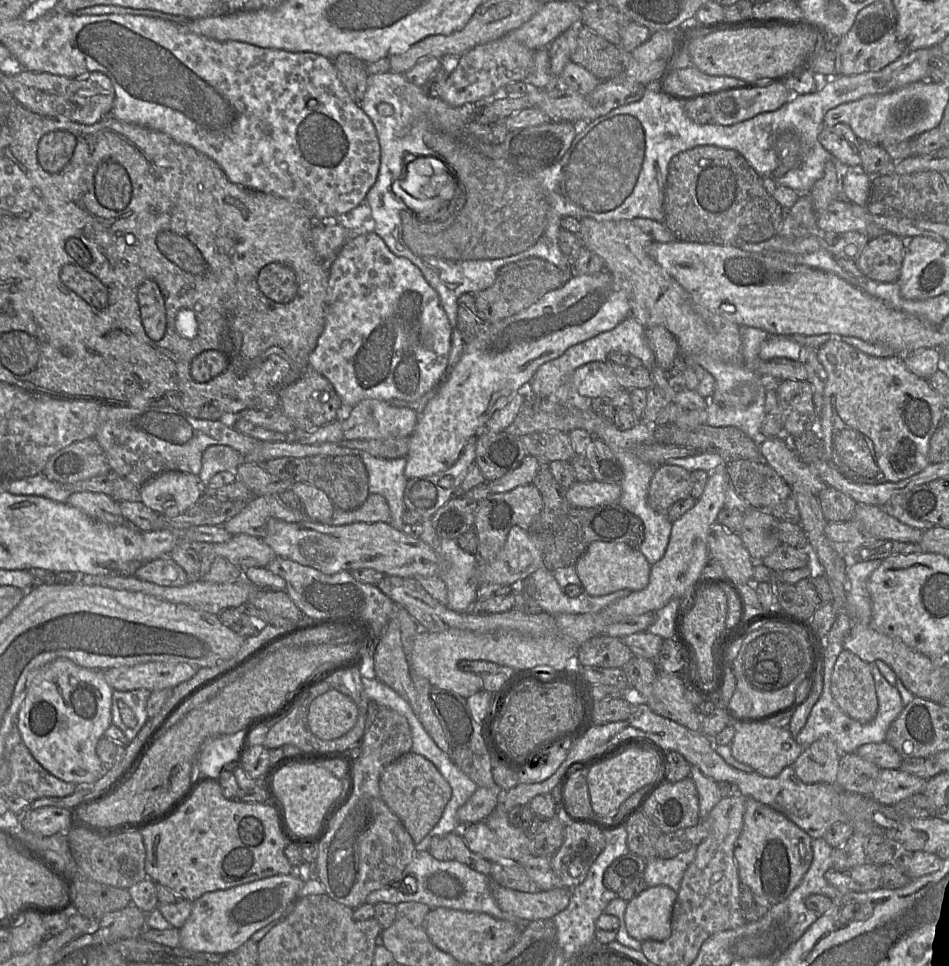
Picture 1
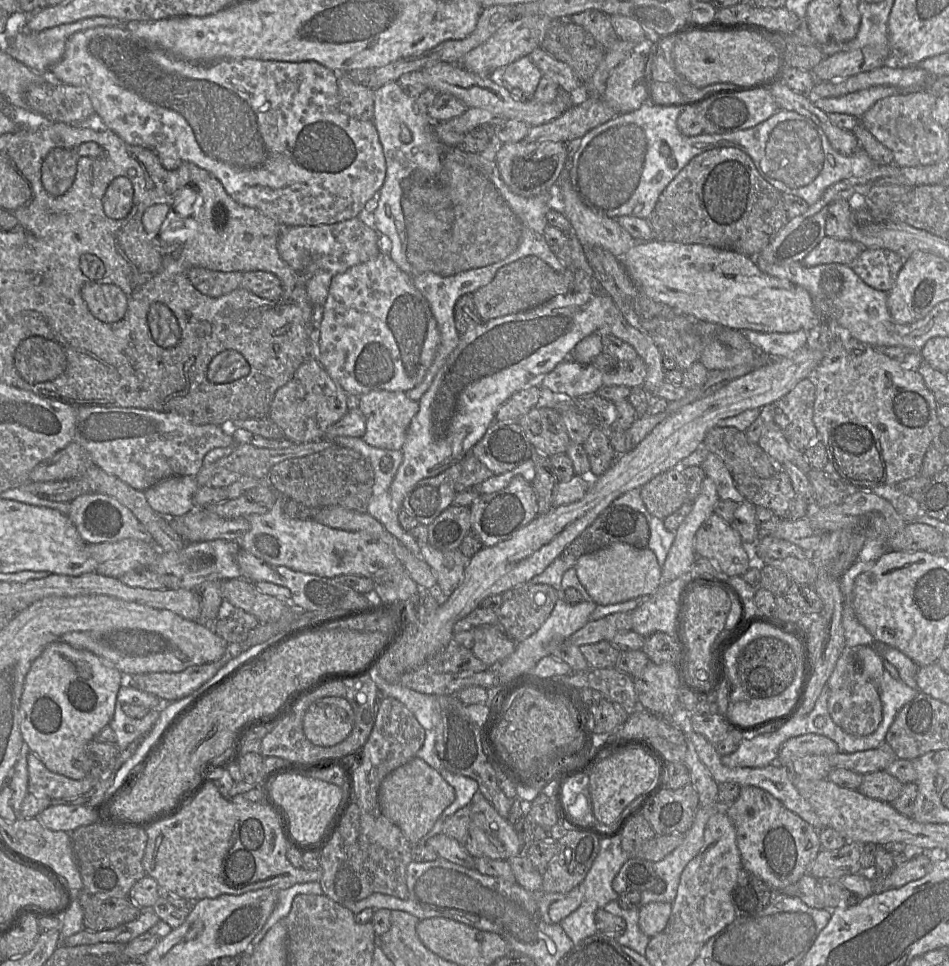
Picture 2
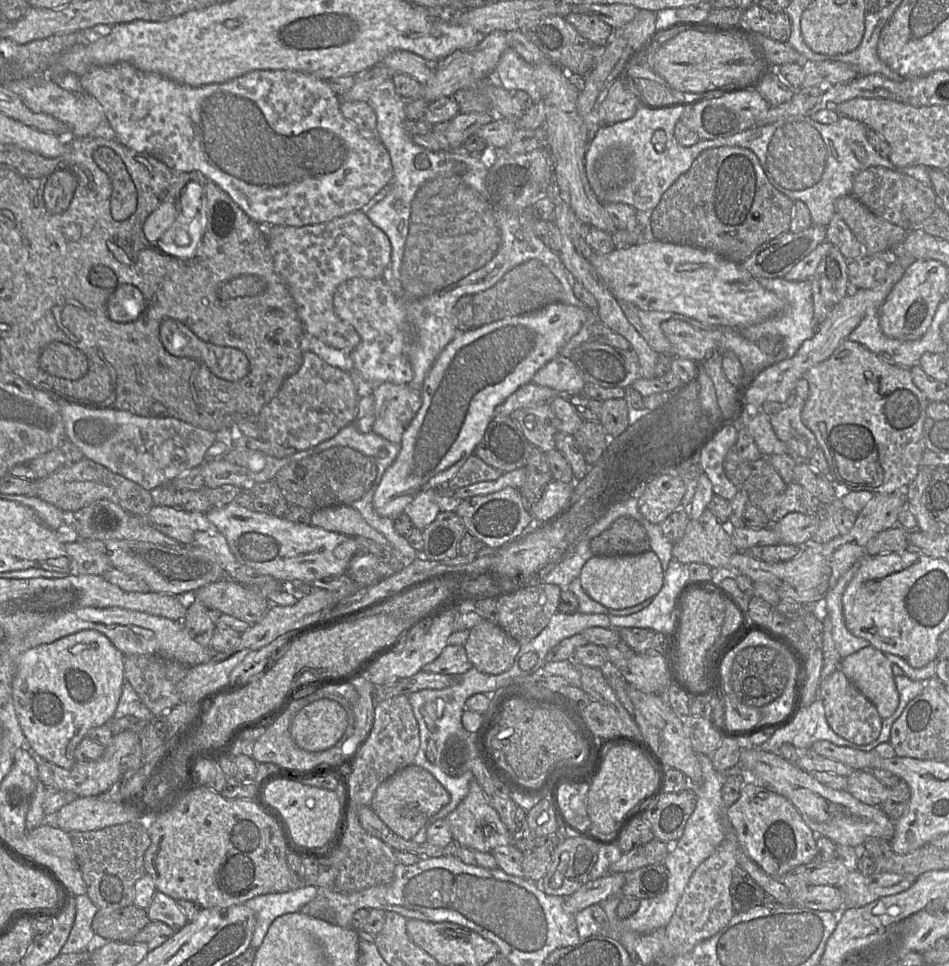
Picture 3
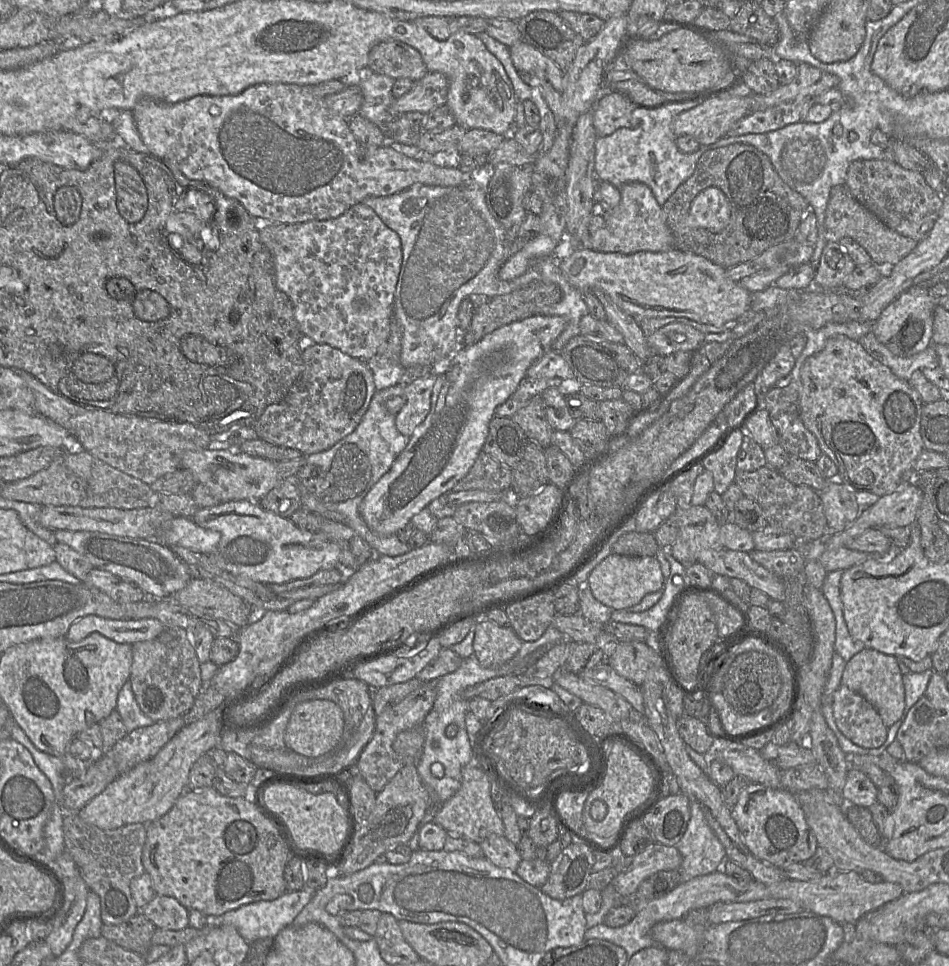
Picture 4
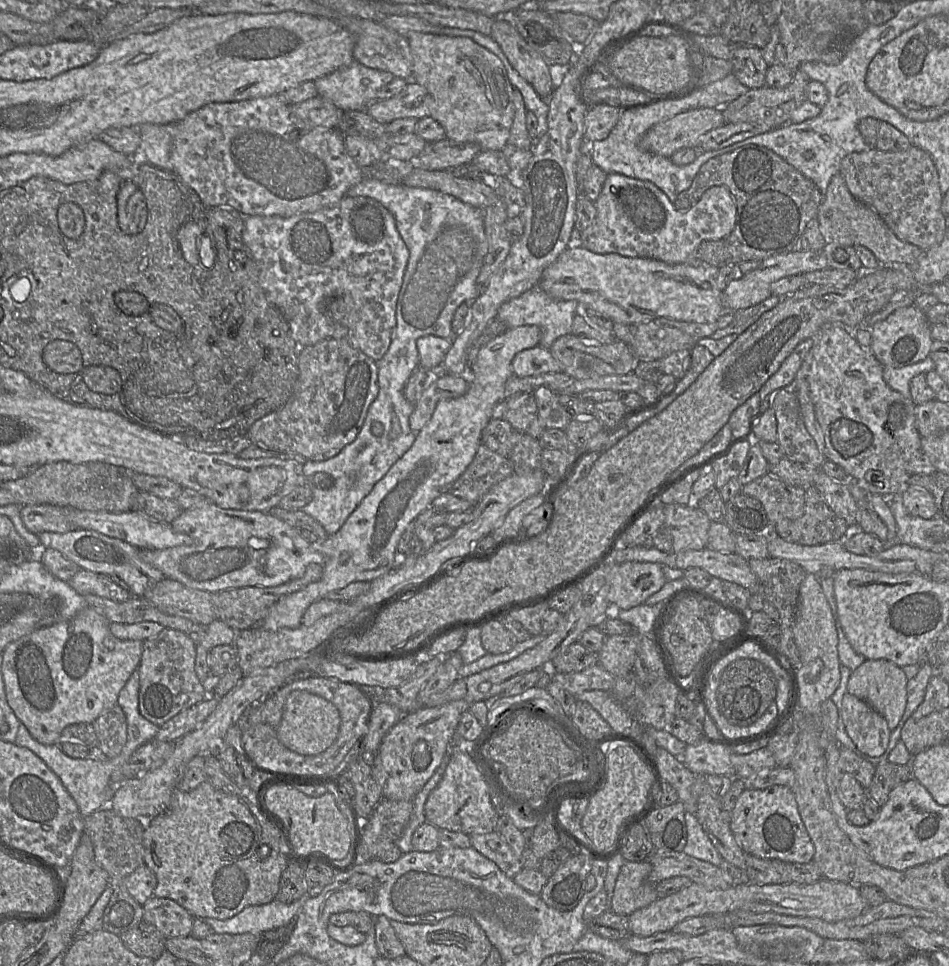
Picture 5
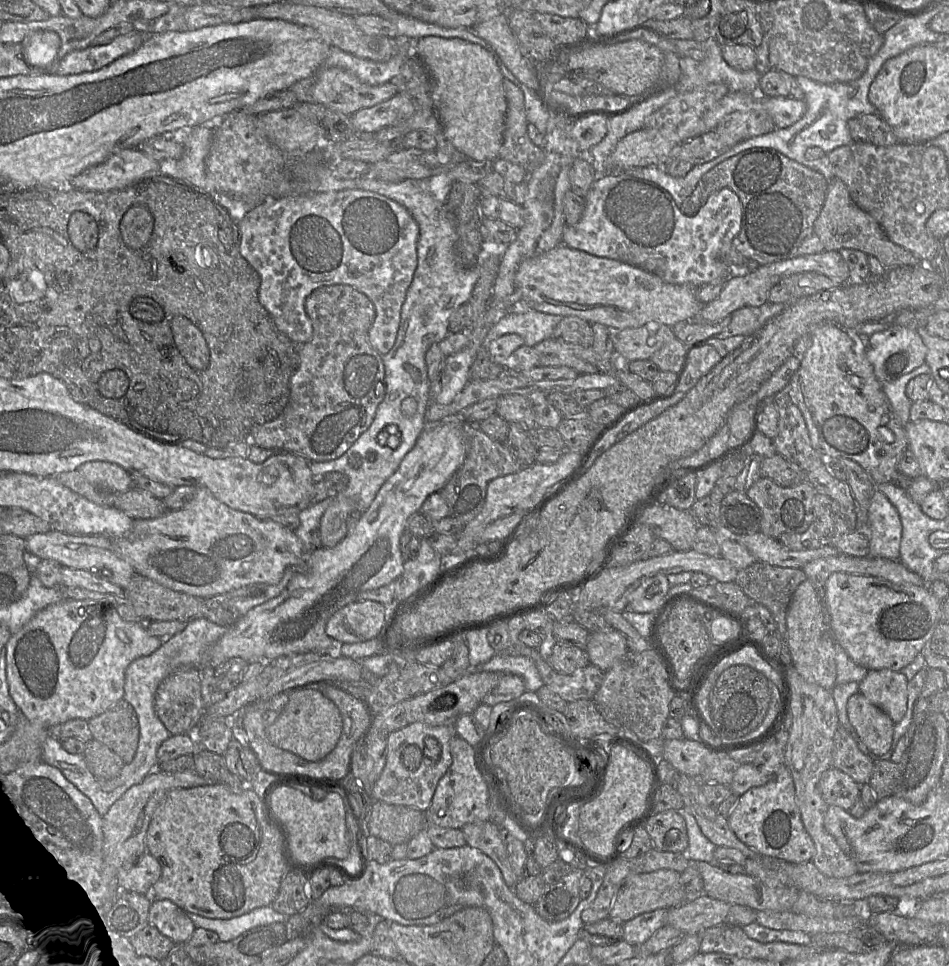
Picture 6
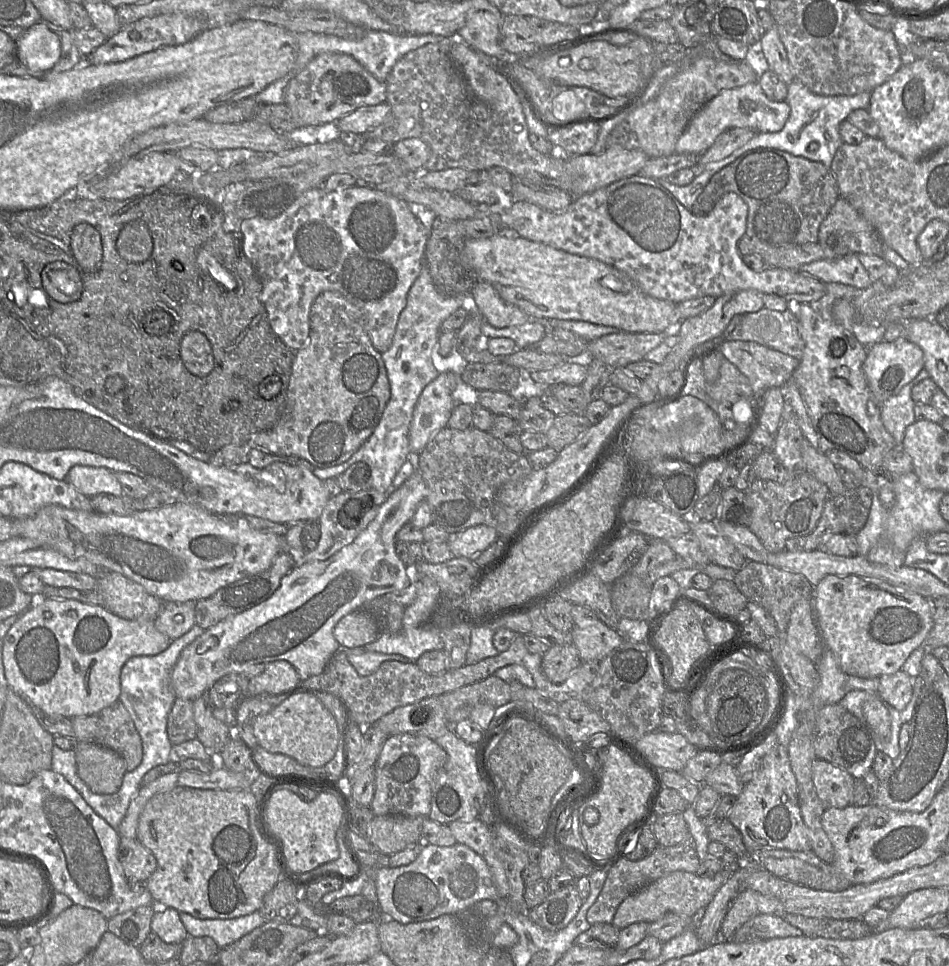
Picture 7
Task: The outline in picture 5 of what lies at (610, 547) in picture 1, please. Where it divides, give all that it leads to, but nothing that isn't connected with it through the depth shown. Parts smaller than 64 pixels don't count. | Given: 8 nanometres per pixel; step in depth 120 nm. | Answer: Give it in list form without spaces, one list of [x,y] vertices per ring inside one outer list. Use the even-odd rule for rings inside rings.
[[[652,562],[615,564],[607,575],[612,610],[629,610],[643,604],[666,583],[662,565]]]

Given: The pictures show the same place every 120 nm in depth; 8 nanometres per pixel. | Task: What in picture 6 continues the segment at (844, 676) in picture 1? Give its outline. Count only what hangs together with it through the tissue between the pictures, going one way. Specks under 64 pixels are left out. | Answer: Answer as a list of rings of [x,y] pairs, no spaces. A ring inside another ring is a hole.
[[[861,693],[847,702],[847,715],[861,741],[875,755],[886,754],[893,741],[894,722]]]

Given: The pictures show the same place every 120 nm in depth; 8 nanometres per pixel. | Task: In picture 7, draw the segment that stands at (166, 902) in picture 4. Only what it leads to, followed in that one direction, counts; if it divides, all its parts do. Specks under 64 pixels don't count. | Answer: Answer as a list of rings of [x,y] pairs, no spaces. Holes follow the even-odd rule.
[[[157,907],[151,920],[151,931],[165,943],[182,943],[187,937],[187,930],[179,912],[170,907]]]

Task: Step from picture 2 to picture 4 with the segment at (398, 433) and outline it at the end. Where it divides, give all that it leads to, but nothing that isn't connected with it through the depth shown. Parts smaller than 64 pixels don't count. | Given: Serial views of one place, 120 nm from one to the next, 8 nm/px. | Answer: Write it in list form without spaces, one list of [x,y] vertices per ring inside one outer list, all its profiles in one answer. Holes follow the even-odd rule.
[[[432,374],[416,380],[404,381],[406,402],[395,415],[396,428],[402,435],[410,437],[414,429],[429,414],[436,377]]]

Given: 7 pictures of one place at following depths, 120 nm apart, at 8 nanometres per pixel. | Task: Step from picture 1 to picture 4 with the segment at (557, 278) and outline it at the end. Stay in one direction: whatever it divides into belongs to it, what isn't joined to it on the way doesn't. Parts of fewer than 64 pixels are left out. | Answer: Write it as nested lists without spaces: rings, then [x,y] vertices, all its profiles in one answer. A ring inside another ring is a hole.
[[[542,281],[531,282],[527,286],[511,293],[489,298],[474,310],[468,330],[462,335],[460,334],[458,347],[471,346],[494,330],[512,322],[535,315],[542,315],[543,309],[554,306],[561,300],[562,291],[560,287],[554,283]]]

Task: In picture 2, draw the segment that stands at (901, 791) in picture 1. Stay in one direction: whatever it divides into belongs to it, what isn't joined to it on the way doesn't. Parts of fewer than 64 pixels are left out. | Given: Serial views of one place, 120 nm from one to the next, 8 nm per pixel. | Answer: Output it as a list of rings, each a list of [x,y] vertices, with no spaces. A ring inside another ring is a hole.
[[[881,770],[863,775],[858,791],[868,798],[890,803],[900,795],[903,785],[888,772]]]

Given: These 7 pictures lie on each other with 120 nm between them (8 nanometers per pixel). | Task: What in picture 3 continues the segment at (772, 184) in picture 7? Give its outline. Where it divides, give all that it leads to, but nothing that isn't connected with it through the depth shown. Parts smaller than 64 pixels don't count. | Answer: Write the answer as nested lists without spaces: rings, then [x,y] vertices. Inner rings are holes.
[[[723,146],[703,151],[693,161],[690,169],[683,173],[663,194],[659,204],[650,214],[650,229],[655,240],[678,245],[687,245],[713,251],[737,263],[743,263],[762,244],[790,231],[793,216],[794,200],[778,191],[768,180],[758,157],[747,148]]]

